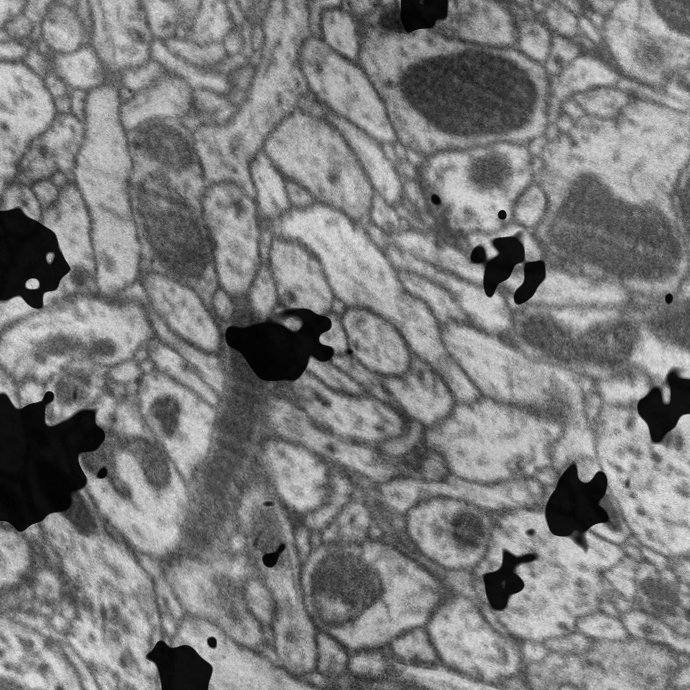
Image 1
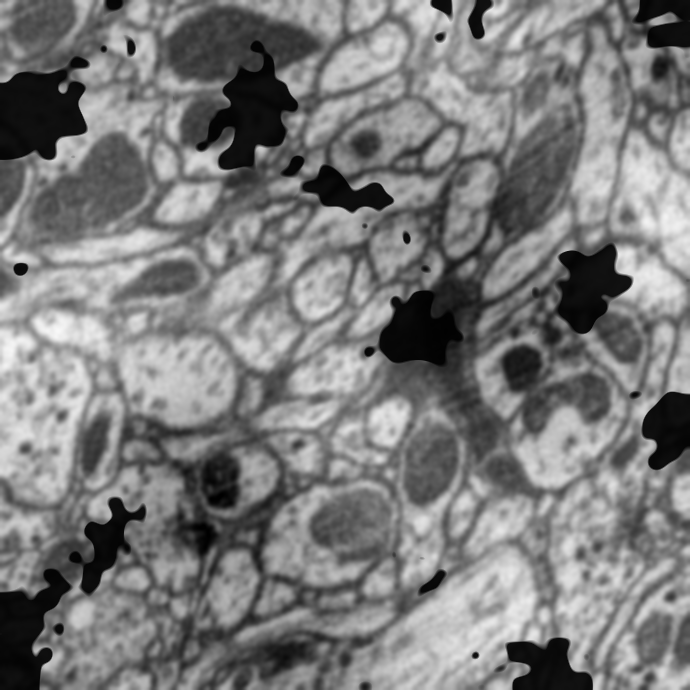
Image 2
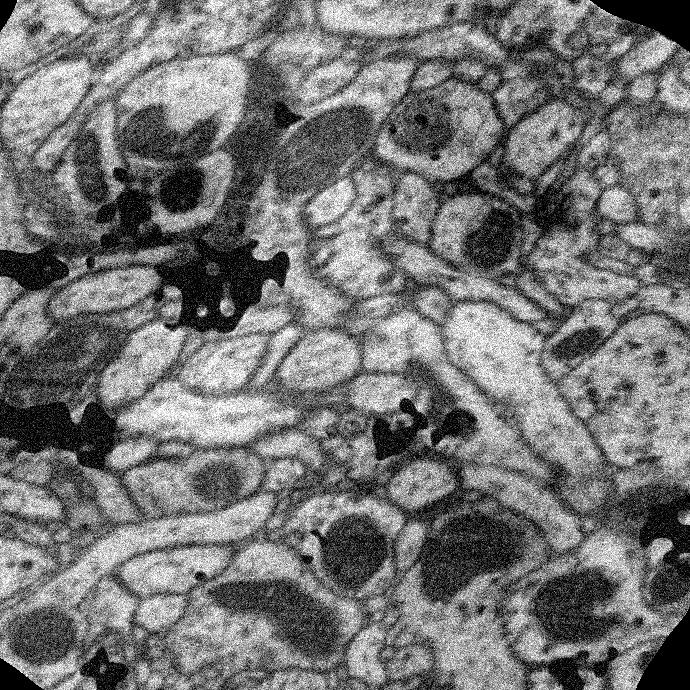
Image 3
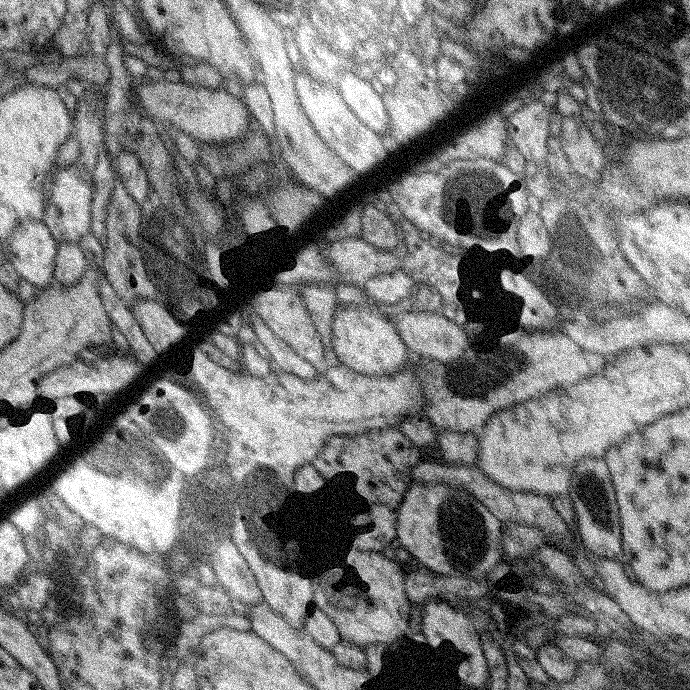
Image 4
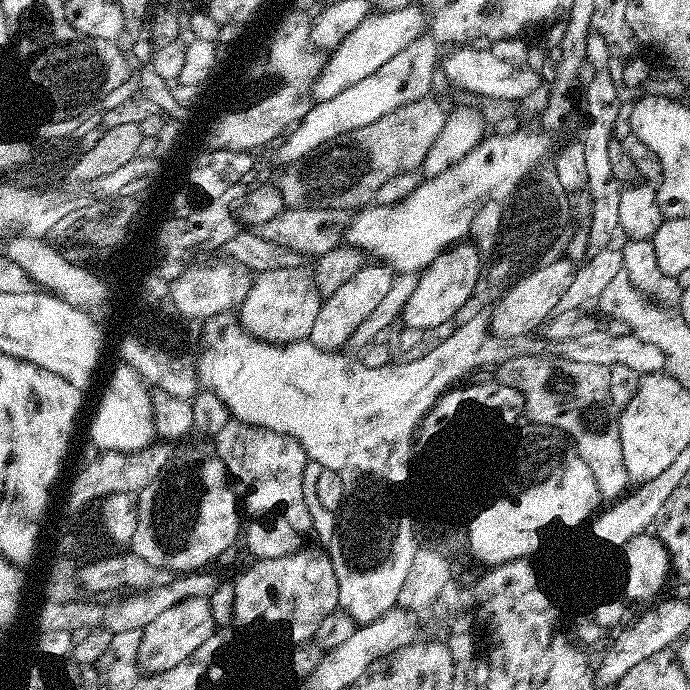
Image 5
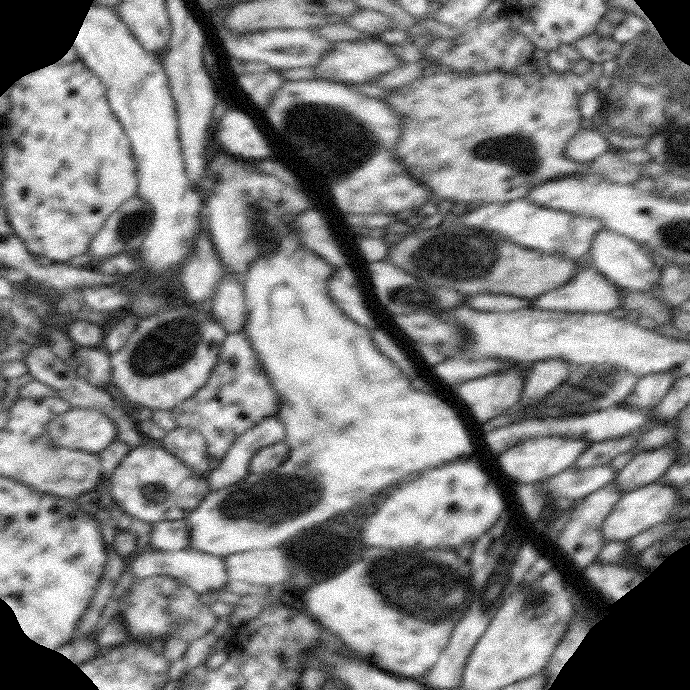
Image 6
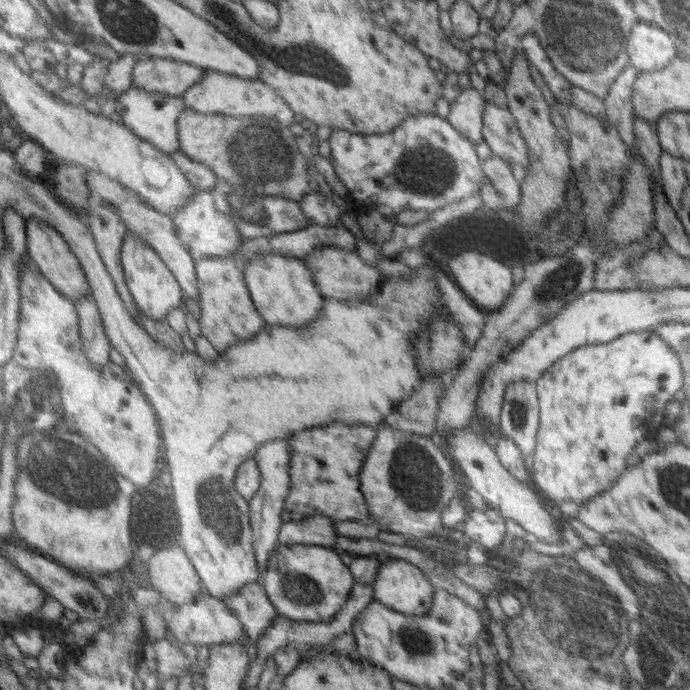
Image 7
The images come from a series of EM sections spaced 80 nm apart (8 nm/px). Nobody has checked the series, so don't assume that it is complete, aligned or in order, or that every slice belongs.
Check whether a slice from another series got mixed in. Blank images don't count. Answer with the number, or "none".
none

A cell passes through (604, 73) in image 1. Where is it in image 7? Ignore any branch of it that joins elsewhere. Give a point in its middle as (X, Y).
(465, 113)

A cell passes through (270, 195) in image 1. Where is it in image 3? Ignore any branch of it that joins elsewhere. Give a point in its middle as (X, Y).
(123, 453)

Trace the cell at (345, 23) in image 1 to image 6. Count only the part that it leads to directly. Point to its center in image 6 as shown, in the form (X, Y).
(582, 147)

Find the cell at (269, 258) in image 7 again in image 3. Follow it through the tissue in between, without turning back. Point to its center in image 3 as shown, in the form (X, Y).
(327, 357)

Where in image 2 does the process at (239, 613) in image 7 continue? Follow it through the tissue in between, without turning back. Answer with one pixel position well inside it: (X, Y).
(381, 584)

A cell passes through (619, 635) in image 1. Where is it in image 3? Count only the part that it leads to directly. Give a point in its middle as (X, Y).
(618, 204)

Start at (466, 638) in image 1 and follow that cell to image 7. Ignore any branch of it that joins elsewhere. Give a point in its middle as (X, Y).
(399, 586)

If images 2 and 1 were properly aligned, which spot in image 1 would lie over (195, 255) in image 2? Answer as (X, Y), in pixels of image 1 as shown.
(506, 313)

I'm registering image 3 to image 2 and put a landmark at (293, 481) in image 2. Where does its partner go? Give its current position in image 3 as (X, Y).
(436, 194)

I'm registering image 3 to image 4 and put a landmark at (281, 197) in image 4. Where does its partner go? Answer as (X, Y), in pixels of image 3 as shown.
(121, 491)

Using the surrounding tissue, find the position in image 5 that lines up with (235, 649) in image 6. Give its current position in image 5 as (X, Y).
(486, 652)

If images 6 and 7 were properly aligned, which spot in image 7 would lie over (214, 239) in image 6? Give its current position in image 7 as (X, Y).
(448, 383)

